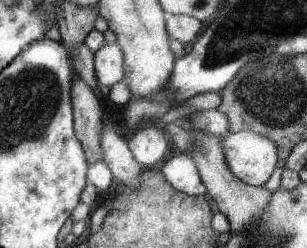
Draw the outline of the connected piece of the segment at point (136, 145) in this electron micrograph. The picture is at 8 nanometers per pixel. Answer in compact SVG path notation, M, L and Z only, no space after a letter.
M156 126L139 129L131 139L127 139L135 161L145 168L152 168L167 155L168 134Z

